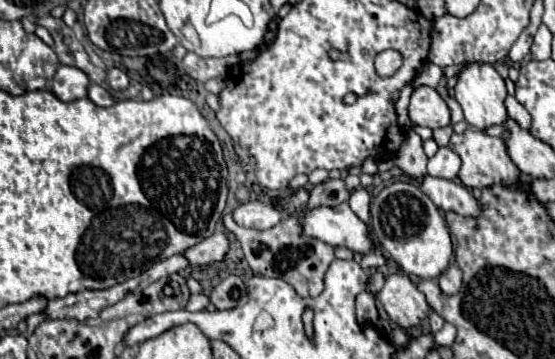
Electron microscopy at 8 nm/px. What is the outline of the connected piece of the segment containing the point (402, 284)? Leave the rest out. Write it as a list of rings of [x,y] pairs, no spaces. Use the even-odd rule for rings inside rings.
[[[394,273],[386,277],[380,293],[376,293],[380,305],[402,329],[418,327],[430,313],[430,305],[416,283],[406,273]]]

